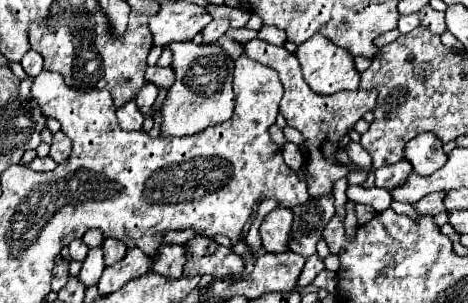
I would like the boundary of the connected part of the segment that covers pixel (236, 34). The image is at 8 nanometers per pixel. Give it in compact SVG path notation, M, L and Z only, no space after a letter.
M243 27L243 29L229 29L229 31L227 31L227 37L239 41L241 45L245 45L245 43L249 43L251 39L257 37L257 31L251 31L251 29L245 29L245 27Z

